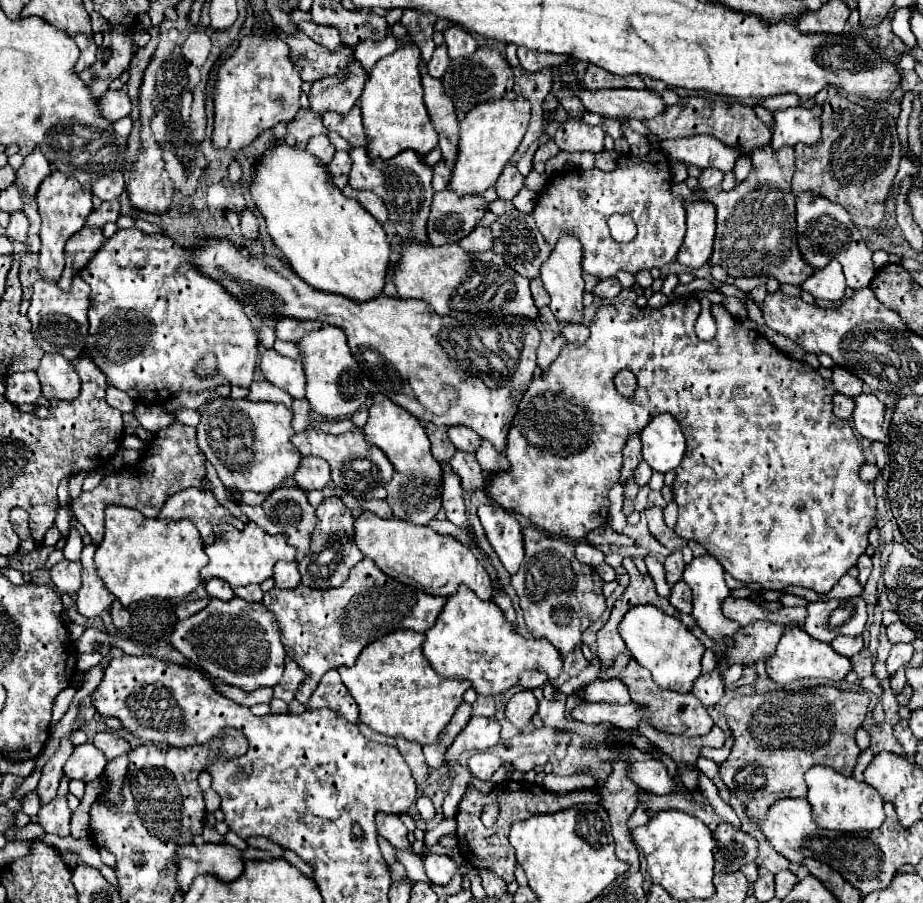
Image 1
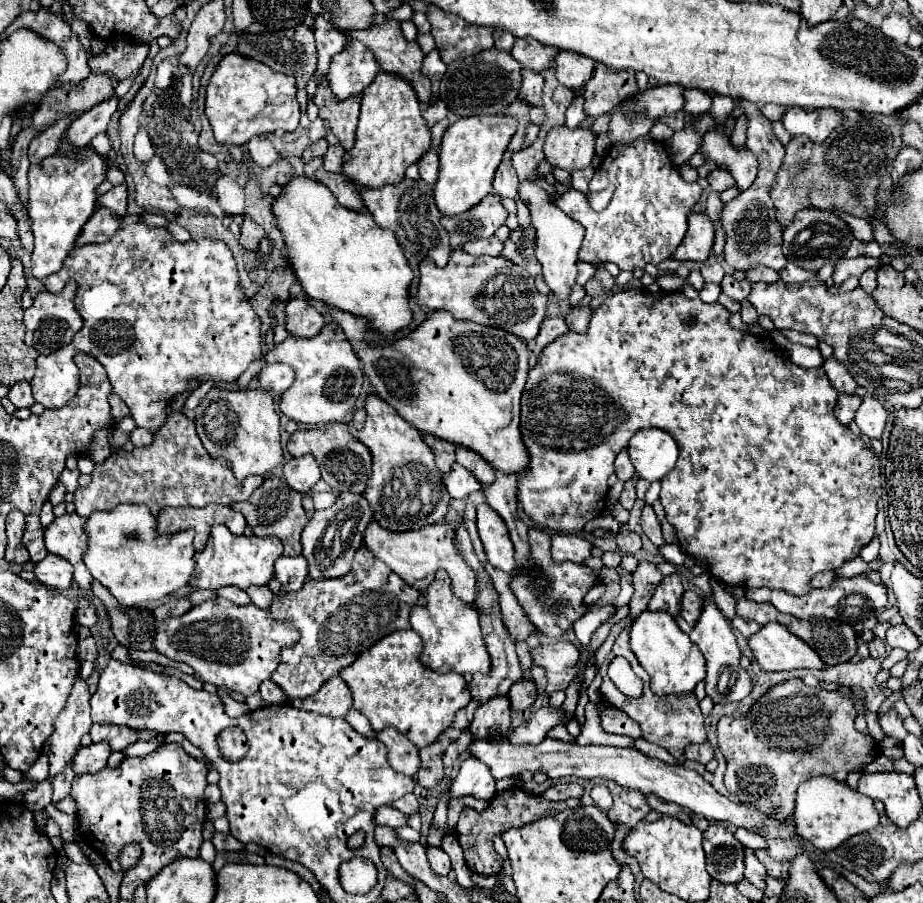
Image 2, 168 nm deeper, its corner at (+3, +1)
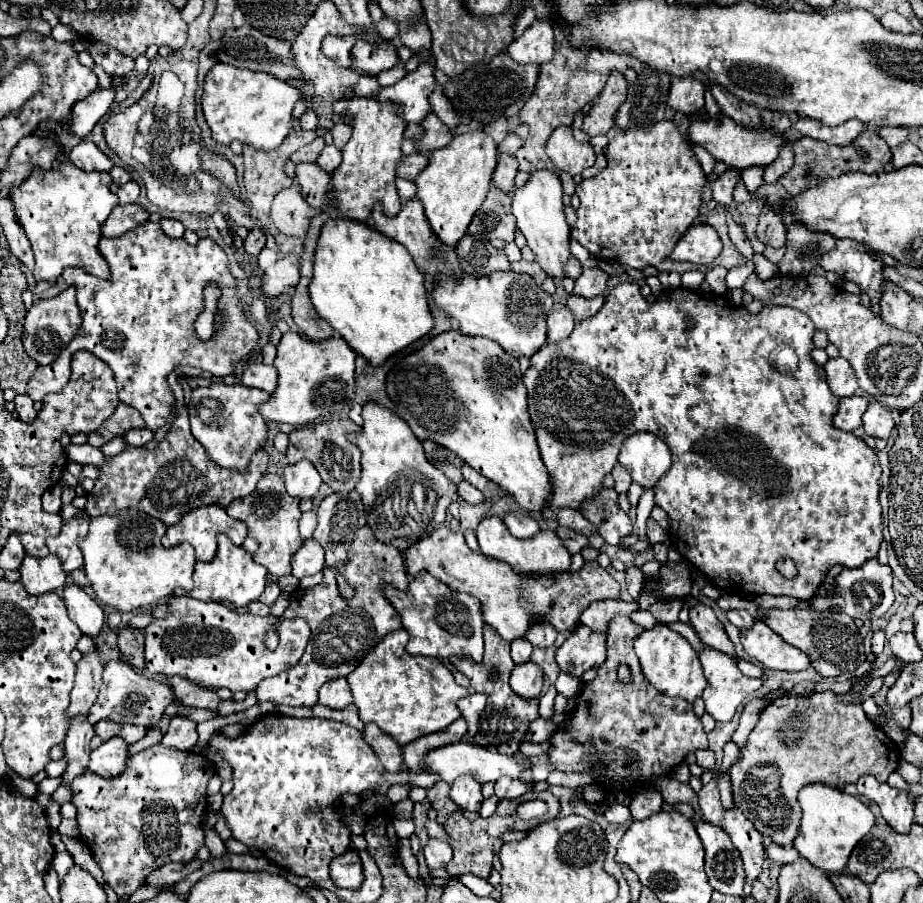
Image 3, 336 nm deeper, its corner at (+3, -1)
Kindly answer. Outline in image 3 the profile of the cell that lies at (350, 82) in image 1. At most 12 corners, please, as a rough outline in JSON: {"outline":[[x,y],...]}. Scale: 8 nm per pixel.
{"outline":[[389,40],[353,46],[353,68],[377,76],[399,62]]}

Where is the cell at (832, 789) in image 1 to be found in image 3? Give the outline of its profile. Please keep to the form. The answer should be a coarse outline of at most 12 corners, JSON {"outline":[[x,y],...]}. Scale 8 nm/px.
{"outline":[[825,784],[799,792],[793,848],[843,872],[875,826],[859,798]]}

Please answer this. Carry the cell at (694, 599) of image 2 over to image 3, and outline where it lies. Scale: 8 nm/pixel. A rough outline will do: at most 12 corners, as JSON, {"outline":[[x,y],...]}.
{"outline":[[709,606],[689,610],[699,638],[737,658],[723,624]]}

